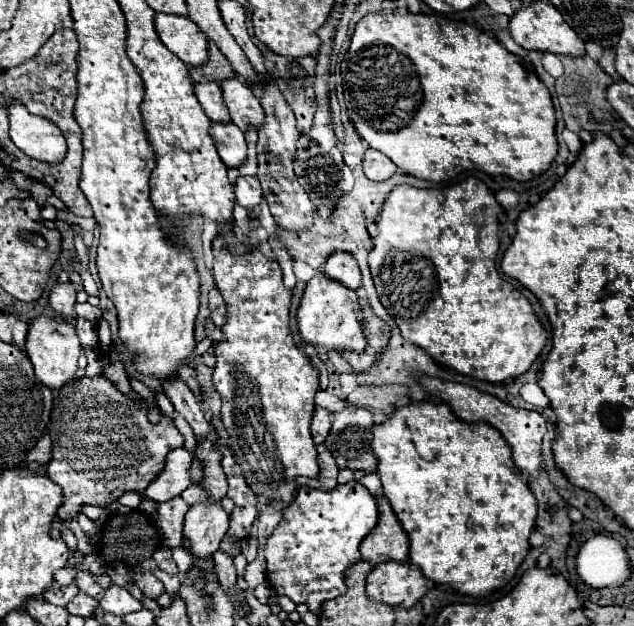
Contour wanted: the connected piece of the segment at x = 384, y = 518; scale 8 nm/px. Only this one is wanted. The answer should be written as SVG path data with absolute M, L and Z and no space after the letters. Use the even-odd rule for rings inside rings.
M386 499L378 501L378 525L364 537L360 553L372 565L386 561L408 561L408 537L396 521L394 511Z

